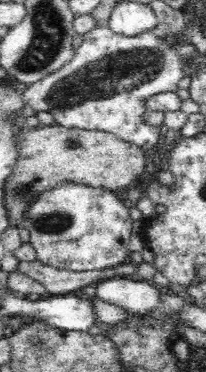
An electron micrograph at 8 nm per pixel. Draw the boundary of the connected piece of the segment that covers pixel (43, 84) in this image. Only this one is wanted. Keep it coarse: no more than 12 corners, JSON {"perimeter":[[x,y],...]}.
{"perimeter":[[98,26],[23,100],[59,126],[155,149],[144,101],[176,92],[174,44]]}

